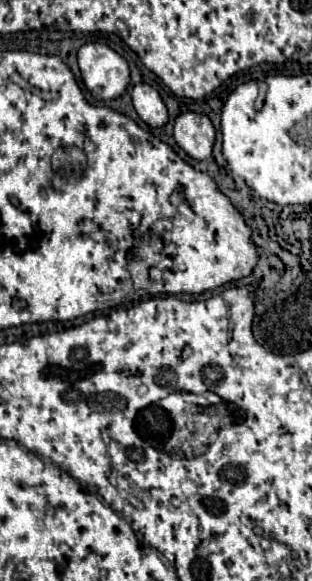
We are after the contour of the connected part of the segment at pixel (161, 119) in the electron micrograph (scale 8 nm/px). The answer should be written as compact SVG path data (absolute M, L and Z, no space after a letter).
M136 84L132 88L132 104L140 120L152 128L162 128L168 122L168 112L160 94L148 84Z

